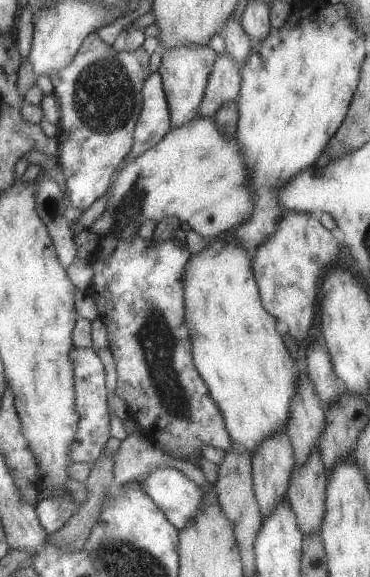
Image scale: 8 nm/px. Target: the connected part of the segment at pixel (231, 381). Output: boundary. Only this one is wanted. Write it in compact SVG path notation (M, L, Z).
M227 231L216 234L212 240L205 240L205 246L200 251L188 256L188 262L186 262L186 266L184 266L182 290L184 293L184 322L186 323L188 334L190 335L191 355L194 366L200 378L204 381L208 389L208 394L213 398L213 401L222 413L223 423L226 432L228 432L228 436L230 436L230 440L234 444L238 444L240 450L244 450L244 452L248 452L248 454L252 455L256 452L256 448L260 446L260 442L262 442L264 438L268 438L268 436L272 436L272 434L276 434L276 432L285 430L286 422L288 422L288 412L290 412L290 400L292 400L292 396L294 396L294 392L296 392L296 380L298 380L296 374L298 373L298 369L296 369L297 365L294 359L290 357L286 346L284 346L281 335L276 332L275 318L264 310L256 281L254 280L254 276L252 276L248 254L246 250L240 246L240 240L236 240L234 236L228 236Z

